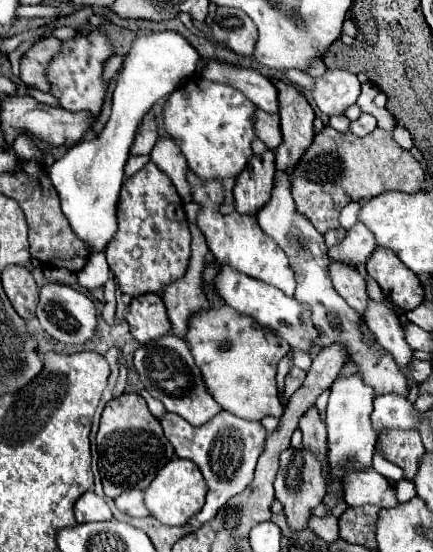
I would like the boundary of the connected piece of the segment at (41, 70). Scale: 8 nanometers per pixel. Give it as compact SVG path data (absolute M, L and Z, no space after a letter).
M43 38L39 42L35 42L27 54L21 58L21 78L27 86L37 88L41 92L51 92L51 84L47 82L47 66L51 64L51 60L59 54L61 50L61 40L59 38Z

